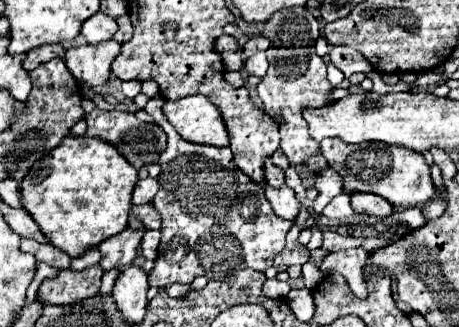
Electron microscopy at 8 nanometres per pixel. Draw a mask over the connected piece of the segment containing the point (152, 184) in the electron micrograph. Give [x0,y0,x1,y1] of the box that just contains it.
[133,178,159,204]

